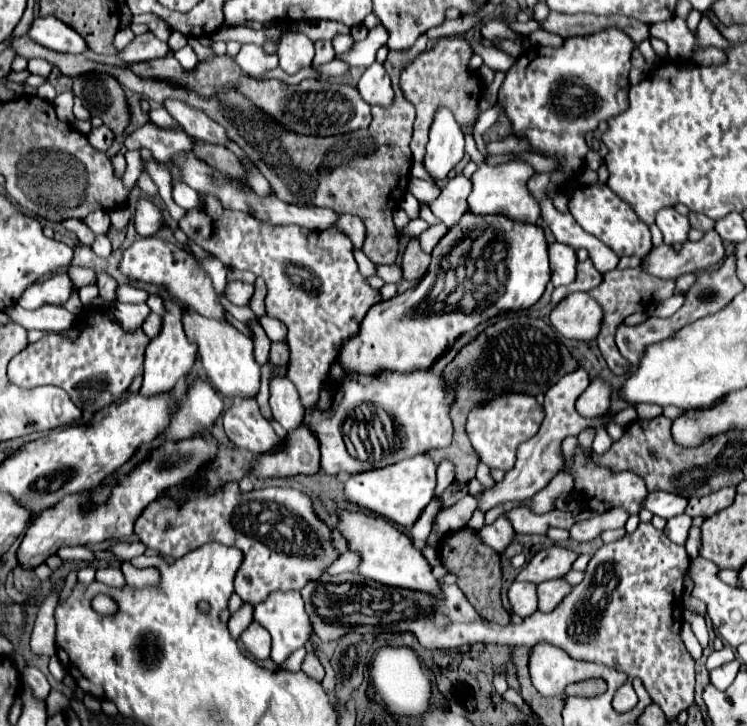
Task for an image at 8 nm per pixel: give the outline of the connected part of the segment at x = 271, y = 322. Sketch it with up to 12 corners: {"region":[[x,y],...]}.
{"region":[[261,317],[261,327],[271,341],[287,337],[285,323]]}

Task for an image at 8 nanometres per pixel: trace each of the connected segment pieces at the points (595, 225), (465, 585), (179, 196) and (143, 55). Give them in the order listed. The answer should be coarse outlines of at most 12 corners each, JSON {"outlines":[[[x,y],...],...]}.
{"outlines":[[[605,183],[577,189],[573,219],[617,257],[653,243],[633,207]],[[471,529],[439,543],[443,565],[485,621],[509,625],[499,553]],[[175,183],[173,201],[185,211],[199,205],[198,194]],[[151,31],[137,35],[117,57],[151,61],[169,53]]]}

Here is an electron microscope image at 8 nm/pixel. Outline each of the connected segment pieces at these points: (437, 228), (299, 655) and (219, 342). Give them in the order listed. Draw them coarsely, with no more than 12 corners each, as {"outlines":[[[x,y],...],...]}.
{"outlines":[[[443,223],[419,235],[423,251],[431,253],[435,243],[447,233]],[[305,647],[287,659],[281,669],[287,671],[299,671],[301,663],[307,655]],[[185,311],[213,387],[255,399],[261,365],[231,323]]]}

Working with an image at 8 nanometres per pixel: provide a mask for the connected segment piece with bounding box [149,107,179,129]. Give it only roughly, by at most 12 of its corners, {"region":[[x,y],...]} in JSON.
{"region":[[163,107],[153,109],[149,119],[159,127],[177,129],[175,121]]}

